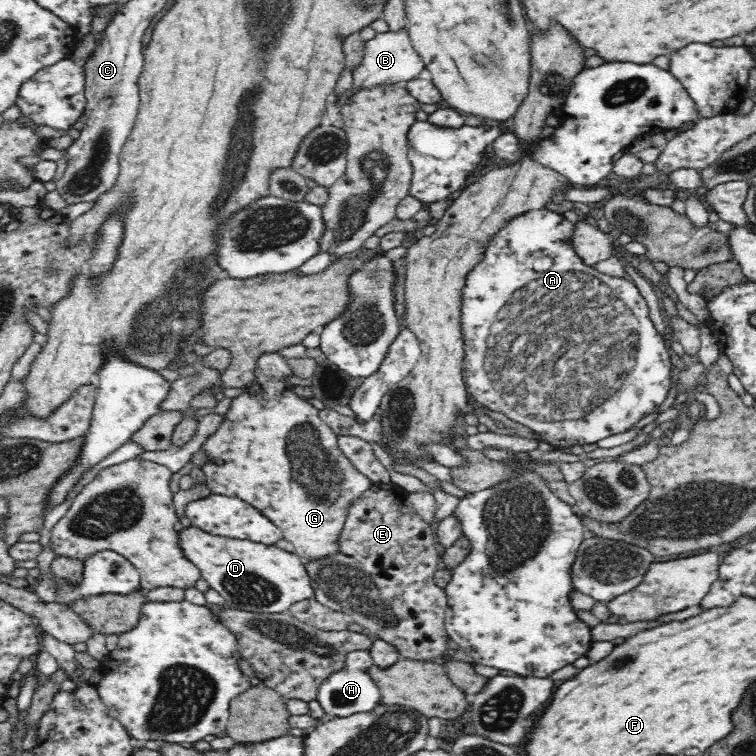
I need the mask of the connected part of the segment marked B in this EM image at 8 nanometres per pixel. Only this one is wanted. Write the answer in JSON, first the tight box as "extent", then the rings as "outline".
{"extent":[338,29,425,103],"outline":[[[407,29],[400,32],[378,33],[374,38],[365,42],[364,55],[360,63],[352,71],[352,88],[346,92],[344,98],[338,98],[340,103],[348,103],[362,88],[374,88],[378,86],[388,86],[390,83],[405,84],[414,80],[425,66],[419,54],[412,46]]]}

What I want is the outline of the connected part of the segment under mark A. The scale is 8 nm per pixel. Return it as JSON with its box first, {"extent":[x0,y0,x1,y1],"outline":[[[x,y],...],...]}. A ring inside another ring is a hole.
{"extent":[460,209,672,448],"outline":[[[534,209],[528,213],[513,216],[512,220],[508,220],[508,224],[504,224],[496,234],[492,234],[480,262],[466,273],[464,286],[460,293],[460,334],[463,338],[465,354],[462,375],[465,378],[470,398],[475,404],[482,404],[490,410],[502,412],[514,422],[528,426],[538,435],[539,441],[548,442],[555,448],[594,444],[598,440],[626,432],[632,424],[654,412],[668,398],[668,394],[672,390],[670,354],[664,339],[658,335],[654,324],[648,317],[646,301],[629,277],[611,277],[598,272],[594,265],[588,266],[584,263],[572,244],[574,226],[575,224],[566,220],[562,214],[549,209]]]}

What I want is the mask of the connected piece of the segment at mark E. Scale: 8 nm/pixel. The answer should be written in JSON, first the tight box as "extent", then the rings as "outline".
{"extent":[303,484,448,660],"outline":[[[374,484],[350,505],[341,530],[342,554],[334,554],[334,558],[326,558],[326,562],[303,562],[313,582],[314,599],[318,603],[344,613],[350,621],[368,628],[371,637],[378,636],[378,639],[394,646],[401,658],[430,660],[446,650],[444,621],[448,600],[434,583],[434,574],[440,569],[440,554],[434,546],[434,528],[416,515],[415,508],[406,503],[406,498],[407,492],[398,484]]]}

